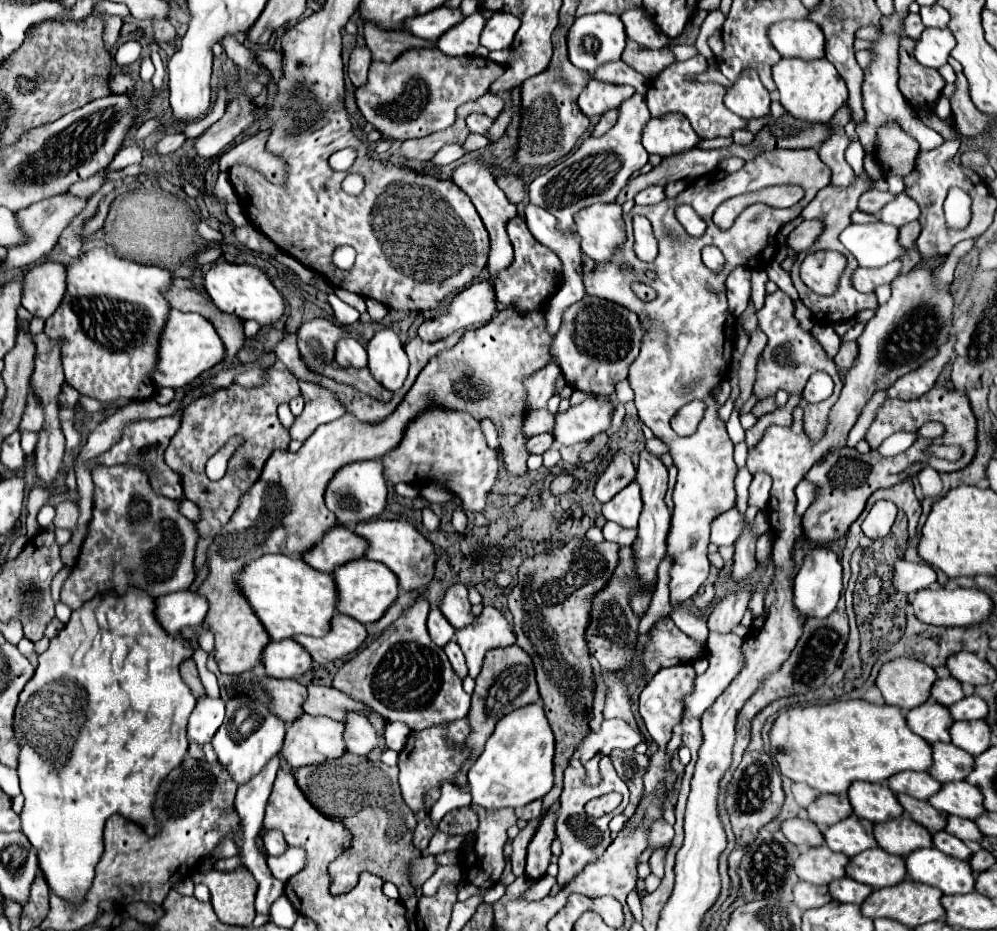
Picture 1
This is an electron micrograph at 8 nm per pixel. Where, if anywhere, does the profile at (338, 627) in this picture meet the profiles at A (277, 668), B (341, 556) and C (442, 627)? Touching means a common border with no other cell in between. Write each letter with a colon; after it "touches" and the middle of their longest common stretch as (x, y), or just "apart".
A: touches (306, 650)
B: apart
C: apart

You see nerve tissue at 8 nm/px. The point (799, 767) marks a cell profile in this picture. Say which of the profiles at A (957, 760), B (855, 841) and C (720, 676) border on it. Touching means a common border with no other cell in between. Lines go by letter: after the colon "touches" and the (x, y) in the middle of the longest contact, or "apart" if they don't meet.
A: touches (931, 757)
B: apart
C: apart

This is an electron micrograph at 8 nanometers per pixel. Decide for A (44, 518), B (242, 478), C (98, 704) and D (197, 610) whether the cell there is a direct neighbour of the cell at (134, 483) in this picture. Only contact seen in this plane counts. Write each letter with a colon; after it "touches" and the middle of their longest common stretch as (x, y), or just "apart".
A: apart
B: touches (195, 547)
C: touches (117, 594)
D: touches (172, 592)

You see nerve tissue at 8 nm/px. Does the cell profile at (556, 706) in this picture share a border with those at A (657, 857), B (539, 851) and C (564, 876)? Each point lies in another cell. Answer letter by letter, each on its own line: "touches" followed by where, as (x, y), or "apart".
A: apart
B: touches (549, 809)
C: touches (563, 776)

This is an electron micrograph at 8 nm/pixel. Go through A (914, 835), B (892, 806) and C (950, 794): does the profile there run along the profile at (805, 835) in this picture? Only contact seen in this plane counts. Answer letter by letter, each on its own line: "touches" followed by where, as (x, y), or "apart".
A: apart
B: apart
C: apart

